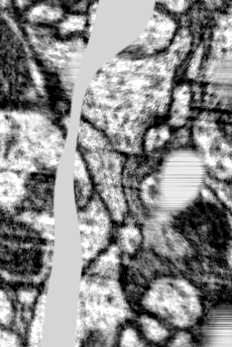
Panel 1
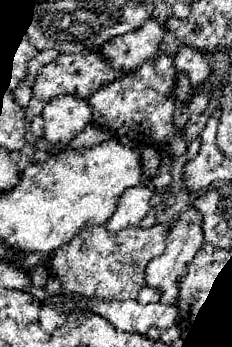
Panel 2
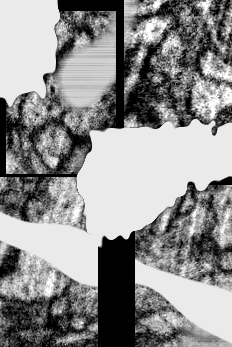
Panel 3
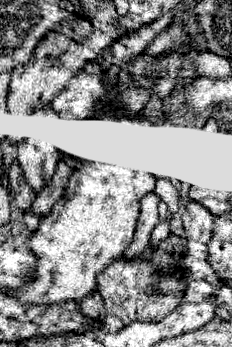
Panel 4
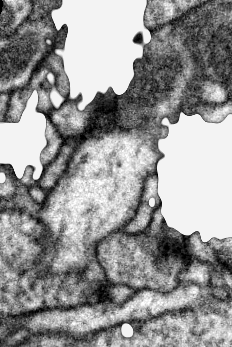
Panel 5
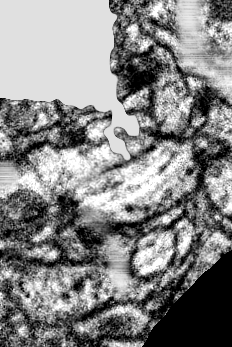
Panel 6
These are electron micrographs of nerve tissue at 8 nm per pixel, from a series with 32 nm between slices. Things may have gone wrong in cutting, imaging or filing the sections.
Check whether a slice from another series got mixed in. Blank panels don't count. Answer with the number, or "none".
1

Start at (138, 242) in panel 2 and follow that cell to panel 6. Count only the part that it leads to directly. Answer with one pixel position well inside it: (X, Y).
(172, 103)

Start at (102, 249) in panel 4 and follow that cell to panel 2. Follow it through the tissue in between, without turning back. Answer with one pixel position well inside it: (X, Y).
(54, 201)

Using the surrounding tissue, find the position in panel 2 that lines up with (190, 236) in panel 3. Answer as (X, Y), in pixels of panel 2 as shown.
(129, 254)

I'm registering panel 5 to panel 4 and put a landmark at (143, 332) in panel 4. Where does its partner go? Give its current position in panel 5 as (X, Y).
(152, 298)

